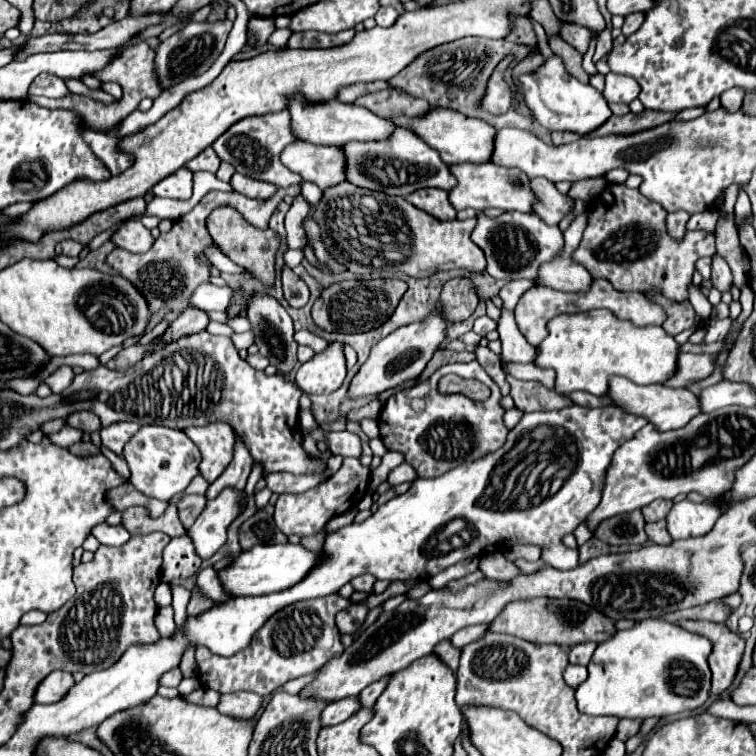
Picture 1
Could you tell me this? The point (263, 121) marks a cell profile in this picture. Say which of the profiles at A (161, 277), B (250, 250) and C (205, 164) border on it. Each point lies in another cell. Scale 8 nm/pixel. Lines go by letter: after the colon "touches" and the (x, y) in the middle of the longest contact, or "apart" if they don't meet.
A: touches (289, 185)
B: apart
C: touches (216, 153)

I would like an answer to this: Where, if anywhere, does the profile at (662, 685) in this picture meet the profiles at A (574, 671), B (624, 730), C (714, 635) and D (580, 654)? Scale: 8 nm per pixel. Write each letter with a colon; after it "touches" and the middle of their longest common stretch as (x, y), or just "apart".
A: touches (586, 677)
B: touches (632, 718)
C: touches (708, 654)
D: touches (591, 655)

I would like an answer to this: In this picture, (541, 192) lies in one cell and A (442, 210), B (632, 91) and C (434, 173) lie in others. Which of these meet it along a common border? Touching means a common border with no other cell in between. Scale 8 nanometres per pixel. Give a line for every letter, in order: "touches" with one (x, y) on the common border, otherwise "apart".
A: apart
B: apart
C: apart

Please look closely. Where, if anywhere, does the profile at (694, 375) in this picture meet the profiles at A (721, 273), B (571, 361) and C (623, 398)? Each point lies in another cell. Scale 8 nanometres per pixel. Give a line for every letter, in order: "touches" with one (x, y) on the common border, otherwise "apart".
A: apart
B: touches (676, 370)
C: touches (675, 387)

